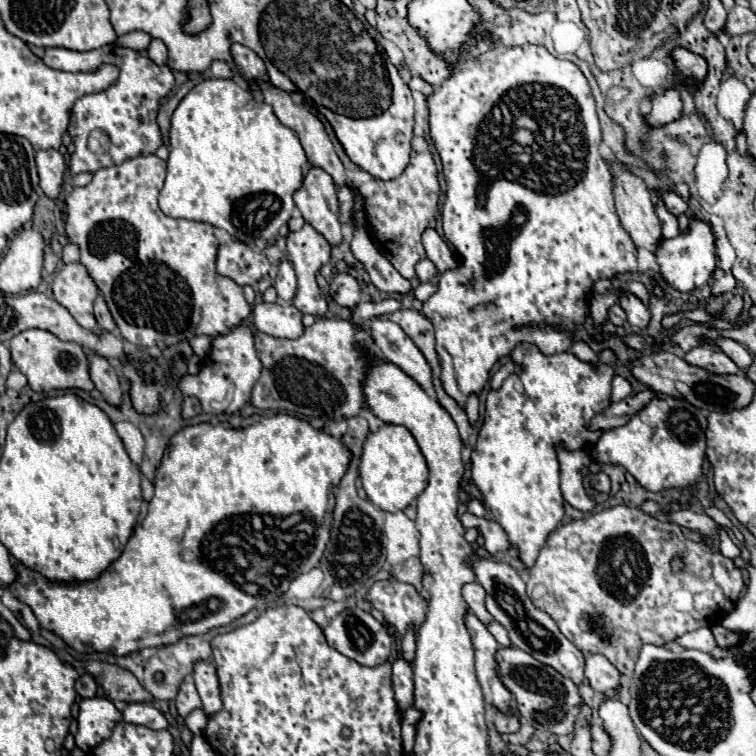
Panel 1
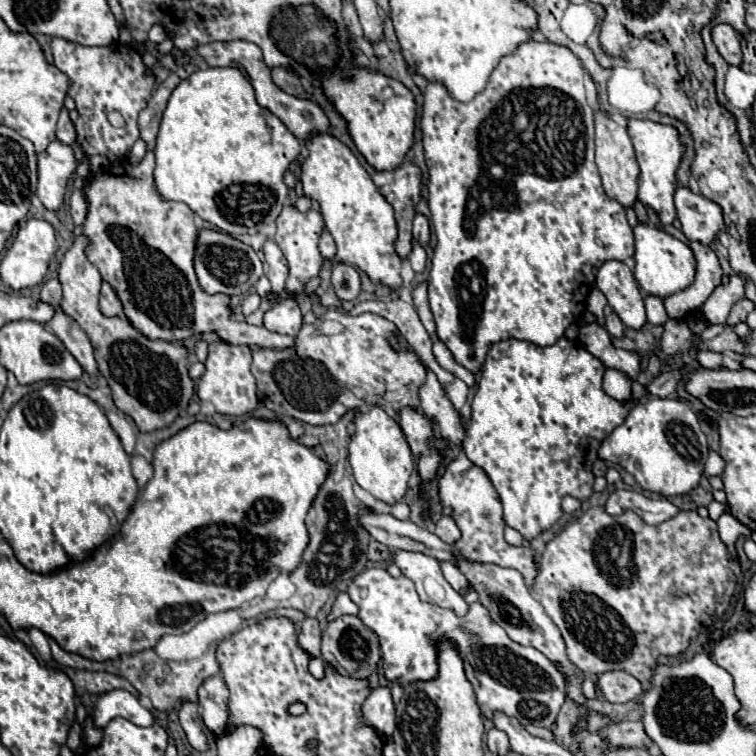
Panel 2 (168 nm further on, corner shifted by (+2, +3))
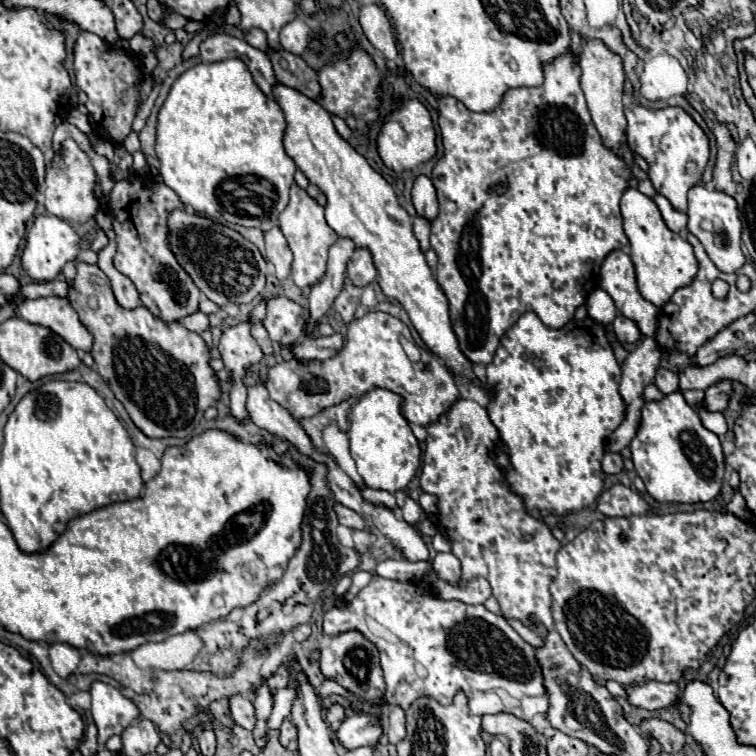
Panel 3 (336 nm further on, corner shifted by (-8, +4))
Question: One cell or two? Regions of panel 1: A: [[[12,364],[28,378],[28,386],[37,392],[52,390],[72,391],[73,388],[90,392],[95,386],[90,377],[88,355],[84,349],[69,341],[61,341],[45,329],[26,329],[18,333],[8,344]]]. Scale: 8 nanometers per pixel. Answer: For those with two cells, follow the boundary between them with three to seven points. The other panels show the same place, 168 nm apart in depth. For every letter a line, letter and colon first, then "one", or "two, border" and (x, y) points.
A: one

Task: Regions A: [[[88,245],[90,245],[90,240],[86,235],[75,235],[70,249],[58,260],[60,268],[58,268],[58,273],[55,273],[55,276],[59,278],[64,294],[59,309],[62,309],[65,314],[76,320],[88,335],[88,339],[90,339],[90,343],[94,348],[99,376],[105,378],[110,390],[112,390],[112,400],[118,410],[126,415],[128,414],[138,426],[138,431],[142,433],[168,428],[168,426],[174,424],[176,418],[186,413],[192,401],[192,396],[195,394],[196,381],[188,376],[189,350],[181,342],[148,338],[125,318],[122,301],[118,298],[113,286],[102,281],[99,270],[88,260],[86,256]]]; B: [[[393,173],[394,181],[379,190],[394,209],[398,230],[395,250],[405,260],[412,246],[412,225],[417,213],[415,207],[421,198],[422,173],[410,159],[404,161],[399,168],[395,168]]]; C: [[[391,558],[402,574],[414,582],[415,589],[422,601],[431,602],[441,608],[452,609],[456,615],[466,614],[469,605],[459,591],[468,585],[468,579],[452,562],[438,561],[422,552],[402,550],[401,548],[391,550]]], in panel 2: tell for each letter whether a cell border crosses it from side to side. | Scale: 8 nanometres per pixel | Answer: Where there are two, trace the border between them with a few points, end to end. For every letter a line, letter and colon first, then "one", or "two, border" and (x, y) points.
A: two, border (102, 281), (98, 297), (98, 307), (106, 315), (122, 315)
B: one
C: two, border (439, 561), (438, 567), (441, 570), (442, 576), (458, 591)

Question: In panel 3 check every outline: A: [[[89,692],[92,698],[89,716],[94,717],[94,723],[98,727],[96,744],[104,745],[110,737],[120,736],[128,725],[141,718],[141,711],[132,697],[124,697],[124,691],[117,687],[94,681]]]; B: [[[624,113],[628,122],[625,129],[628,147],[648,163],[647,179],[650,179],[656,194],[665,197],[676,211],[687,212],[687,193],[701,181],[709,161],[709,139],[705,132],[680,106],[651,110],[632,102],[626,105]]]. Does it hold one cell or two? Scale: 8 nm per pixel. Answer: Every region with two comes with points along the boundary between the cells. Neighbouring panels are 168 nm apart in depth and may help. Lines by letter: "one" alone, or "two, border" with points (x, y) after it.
A: one
B: one

